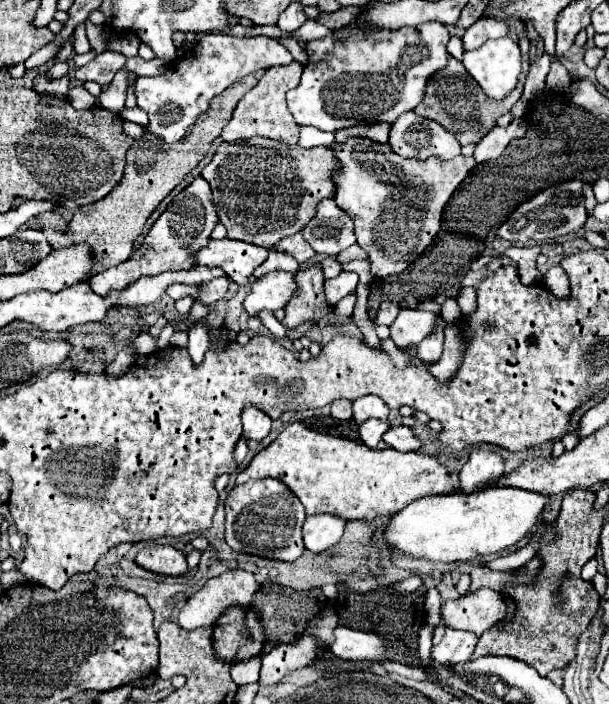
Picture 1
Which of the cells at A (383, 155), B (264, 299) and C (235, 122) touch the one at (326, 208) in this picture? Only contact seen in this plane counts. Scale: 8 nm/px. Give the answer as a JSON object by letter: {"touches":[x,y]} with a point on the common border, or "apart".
{"A":{"touches":[349,217]},"B":"apart","C":"apart"}

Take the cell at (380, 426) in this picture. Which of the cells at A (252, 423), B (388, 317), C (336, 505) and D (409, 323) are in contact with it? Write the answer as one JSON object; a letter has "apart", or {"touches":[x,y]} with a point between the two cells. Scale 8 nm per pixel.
{"A":"apart","B":"apart","C":{"touches":[366,445]},"D":"apart"}

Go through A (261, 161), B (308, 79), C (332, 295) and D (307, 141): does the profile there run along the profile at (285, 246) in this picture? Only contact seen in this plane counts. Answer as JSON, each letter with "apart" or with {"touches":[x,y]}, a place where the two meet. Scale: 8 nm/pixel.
{"A":{"touches":[285,236]},"B":"apart","C":"apart","D":"apart"}

